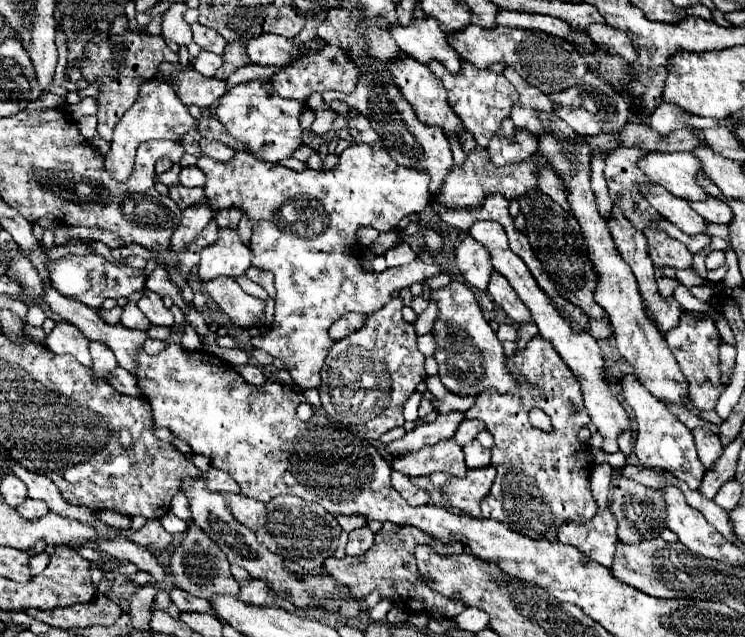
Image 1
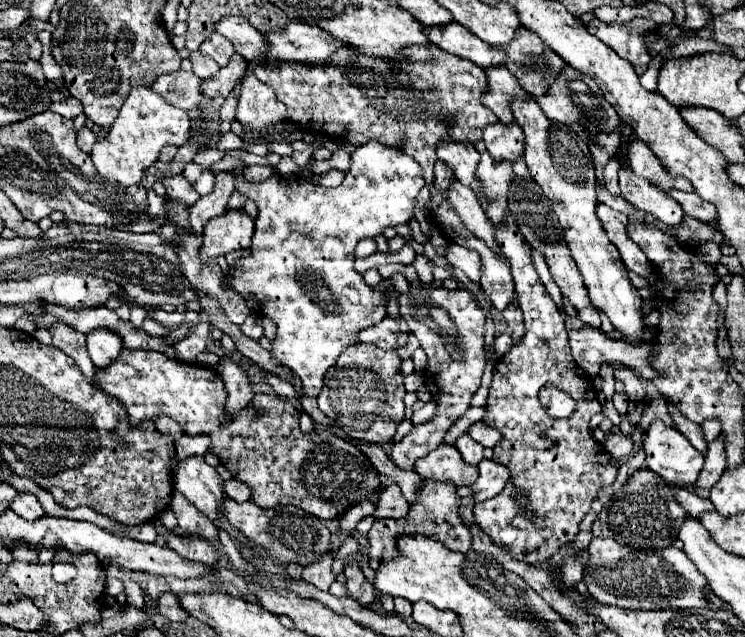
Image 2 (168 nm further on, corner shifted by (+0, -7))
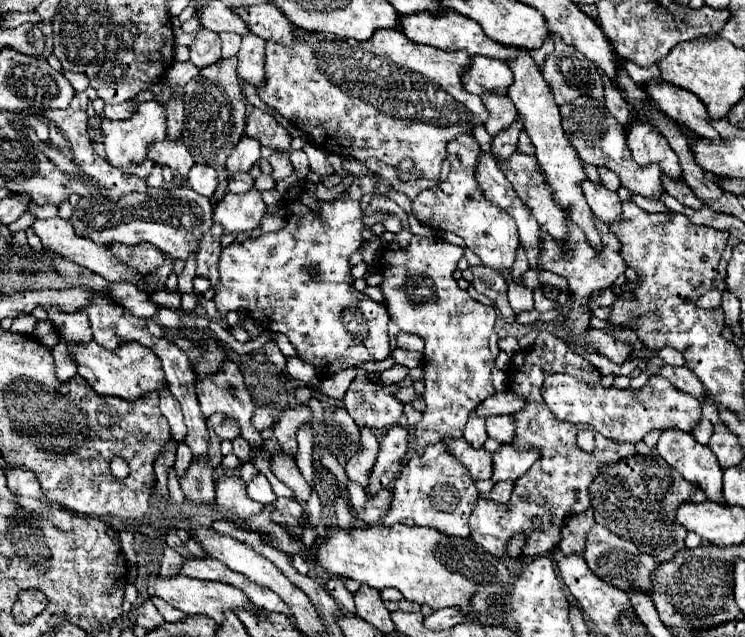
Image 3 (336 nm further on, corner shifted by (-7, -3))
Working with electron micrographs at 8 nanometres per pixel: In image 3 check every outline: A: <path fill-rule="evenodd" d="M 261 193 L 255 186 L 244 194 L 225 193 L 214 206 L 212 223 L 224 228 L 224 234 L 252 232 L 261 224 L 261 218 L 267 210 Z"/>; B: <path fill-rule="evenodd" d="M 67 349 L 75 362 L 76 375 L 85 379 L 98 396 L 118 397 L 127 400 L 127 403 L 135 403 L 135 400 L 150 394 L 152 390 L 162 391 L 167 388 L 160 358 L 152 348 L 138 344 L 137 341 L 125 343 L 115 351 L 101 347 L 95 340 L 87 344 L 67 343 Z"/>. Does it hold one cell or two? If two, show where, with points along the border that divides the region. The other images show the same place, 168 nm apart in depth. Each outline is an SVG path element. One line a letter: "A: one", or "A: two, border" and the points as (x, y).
A: one
B: one

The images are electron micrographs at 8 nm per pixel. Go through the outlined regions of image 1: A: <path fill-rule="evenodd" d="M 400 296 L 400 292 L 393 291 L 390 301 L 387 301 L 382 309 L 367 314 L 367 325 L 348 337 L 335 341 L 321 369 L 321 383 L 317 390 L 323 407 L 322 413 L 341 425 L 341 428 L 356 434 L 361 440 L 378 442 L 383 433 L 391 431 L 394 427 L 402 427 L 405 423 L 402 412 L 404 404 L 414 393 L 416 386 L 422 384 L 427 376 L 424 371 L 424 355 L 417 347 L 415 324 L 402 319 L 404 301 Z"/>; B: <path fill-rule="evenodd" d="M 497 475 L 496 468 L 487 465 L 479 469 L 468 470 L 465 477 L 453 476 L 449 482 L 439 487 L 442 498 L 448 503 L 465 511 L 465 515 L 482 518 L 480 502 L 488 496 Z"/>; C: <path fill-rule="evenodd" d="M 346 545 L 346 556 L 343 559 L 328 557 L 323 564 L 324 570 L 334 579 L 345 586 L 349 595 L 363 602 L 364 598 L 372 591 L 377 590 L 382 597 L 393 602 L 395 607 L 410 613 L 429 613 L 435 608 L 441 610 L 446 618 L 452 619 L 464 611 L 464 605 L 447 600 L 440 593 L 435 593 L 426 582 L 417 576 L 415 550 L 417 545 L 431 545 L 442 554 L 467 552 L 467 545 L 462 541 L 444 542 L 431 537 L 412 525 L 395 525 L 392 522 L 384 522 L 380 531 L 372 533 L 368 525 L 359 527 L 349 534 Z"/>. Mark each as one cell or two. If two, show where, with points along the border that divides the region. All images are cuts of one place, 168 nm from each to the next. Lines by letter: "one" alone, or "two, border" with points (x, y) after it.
A: one
B: one
C: two, border (375, 534), (372, 544), (361, 554), (346, 556)

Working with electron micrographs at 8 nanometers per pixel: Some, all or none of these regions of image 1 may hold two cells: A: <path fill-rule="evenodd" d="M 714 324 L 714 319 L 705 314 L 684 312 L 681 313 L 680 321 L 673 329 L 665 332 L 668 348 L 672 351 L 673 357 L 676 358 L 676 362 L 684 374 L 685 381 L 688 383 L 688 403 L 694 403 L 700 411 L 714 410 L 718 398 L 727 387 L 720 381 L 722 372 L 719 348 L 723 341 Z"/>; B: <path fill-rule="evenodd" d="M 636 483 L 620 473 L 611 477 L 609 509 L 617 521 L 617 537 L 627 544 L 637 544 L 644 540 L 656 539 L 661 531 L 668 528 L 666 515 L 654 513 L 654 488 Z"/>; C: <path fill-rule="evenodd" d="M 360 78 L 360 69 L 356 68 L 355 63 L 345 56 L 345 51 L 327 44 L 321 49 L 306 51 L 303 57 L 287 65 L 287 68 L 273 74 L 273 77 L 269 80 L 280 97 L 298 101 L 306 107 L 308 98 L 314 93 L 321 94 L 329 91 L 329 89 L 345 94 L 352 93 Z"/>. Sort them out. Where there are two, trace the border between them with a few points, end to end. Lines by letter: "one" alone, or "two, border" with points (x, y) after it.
A: one
B: one
C: one

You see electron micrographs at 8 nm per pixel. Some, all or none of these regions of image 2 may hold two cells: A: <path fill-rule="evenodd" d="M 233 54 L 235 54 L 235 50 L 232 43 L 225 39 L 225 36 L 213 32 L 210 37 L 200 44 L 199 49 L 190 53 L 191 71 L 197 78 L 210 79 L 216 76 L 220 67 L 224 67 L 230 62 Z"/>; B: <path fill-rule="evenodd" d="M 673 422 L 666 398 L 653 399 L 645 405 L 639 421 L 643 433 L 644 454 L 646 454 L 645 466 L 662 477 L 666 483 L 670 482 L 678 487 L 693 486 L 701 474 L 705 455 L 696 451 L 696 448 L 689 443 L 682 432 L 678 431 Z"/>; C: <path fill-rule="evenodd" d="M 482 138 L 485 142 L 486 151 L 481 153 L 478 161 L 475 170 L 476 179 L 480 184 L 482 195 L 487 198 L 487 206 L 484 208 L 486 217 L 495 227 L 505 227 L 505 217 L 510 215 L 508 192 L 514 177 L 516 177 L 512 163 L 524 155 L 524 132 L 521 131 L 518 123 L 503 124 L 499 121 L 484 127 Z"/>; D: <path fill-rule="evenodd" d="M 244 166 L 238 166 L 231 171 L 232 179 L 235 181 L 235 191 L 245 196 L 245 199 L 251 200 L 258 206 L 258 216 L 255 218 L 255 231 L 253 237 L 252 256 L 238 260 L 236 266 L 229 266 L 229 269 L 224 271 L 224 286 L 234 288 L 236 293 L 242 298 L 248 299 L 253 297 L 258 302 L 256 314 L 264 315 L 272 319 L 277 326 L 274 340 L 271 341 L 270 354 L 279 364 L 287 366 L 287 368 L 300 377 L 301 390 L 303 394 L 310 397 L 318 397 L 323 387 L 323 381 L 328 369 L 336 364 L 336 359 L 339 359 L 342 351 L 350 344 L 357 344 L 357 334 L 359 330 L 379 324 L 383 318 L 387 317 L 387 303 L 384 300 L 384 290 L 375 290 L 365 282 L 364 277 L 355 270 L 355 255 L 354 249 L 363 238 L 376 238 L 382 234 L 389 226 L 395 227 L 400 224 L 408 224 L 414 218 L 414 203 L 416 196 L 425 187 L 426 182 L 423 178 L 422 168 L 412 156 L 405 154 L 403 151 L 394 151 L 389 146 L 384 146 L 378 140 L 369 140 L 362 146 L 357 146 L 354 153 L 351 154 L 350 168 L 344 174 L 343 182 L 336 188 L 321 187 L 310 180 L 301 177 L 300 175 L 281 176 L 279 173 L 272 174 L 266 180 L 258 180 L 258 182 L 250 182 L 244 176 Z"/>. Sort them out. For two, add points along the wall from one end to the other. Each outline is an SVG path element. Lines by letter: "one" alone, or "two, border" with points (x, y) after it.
A: two, border (198, 49), (209, 55), (221, 66)
B: two, border (674, 427), (667, 425), (659, 417), (656, 417), (647, 426), (643, 434)
C: two, border (486, 151), (496, 160), (507, 159), (511, 163)
D: one

